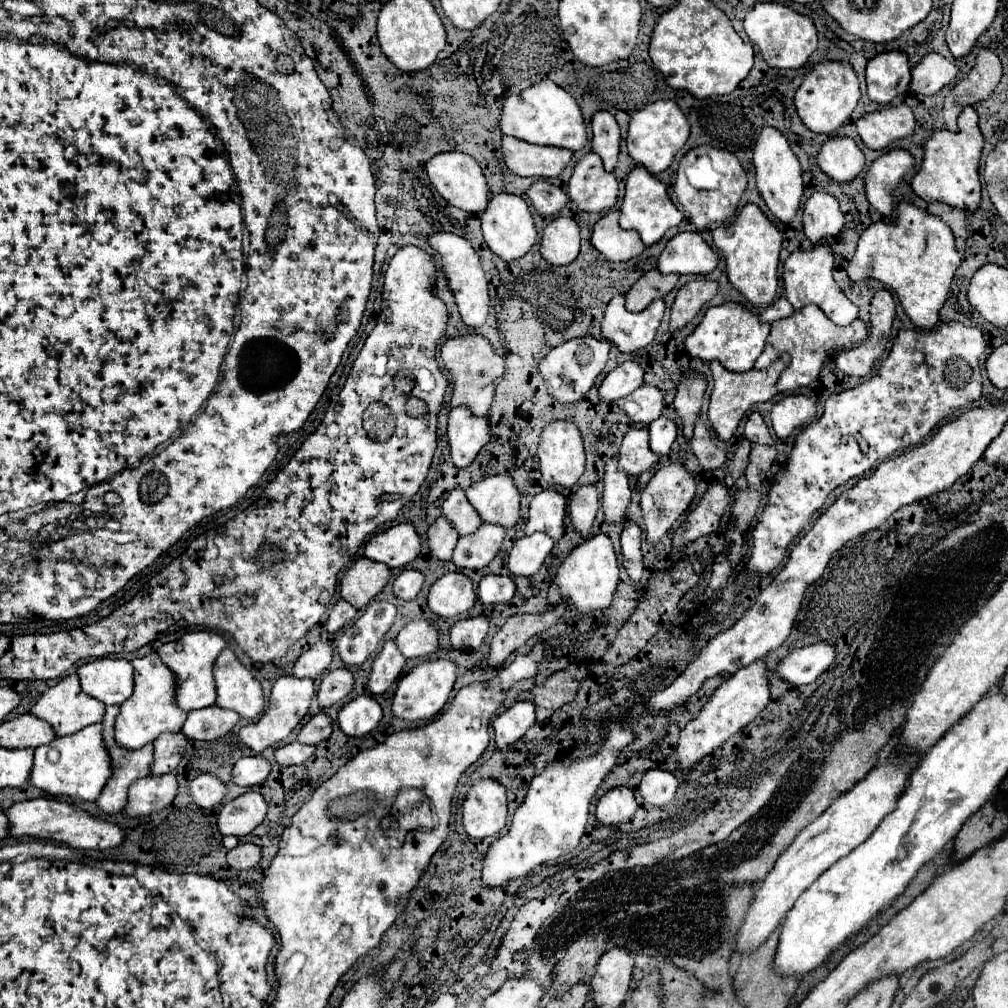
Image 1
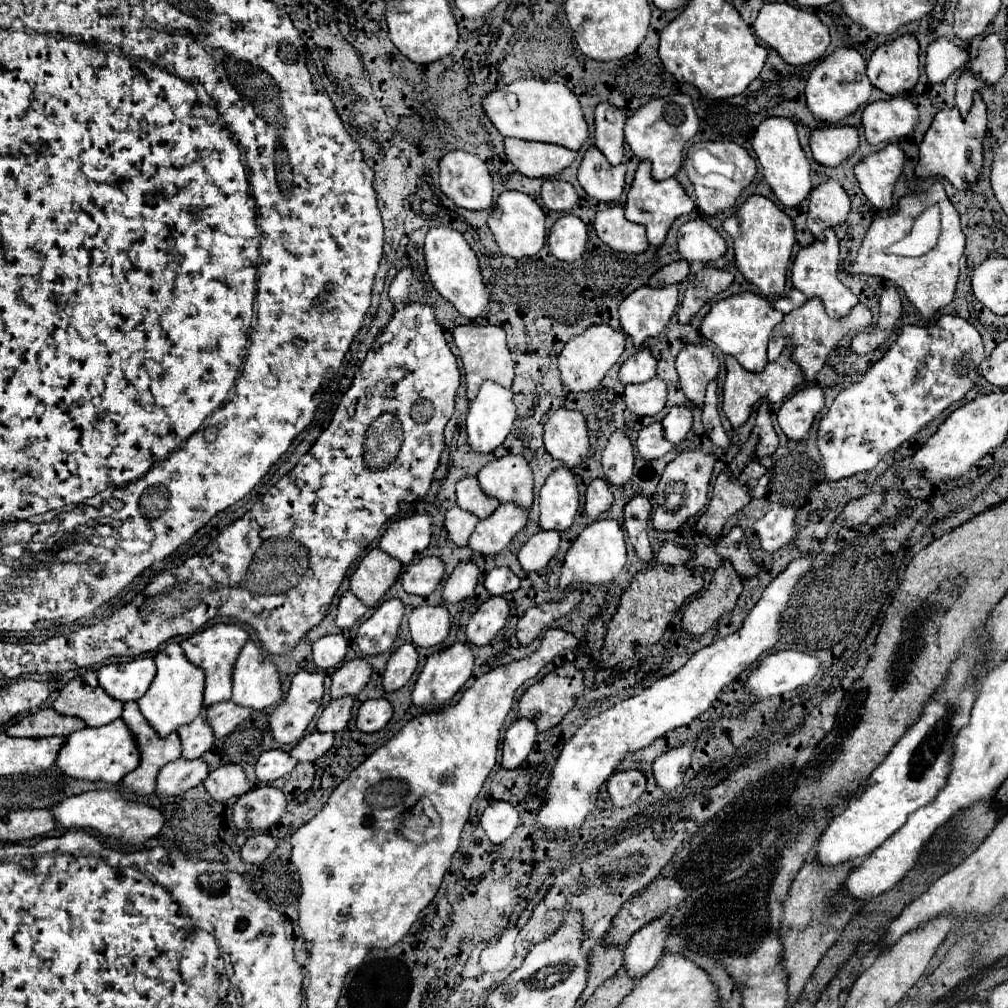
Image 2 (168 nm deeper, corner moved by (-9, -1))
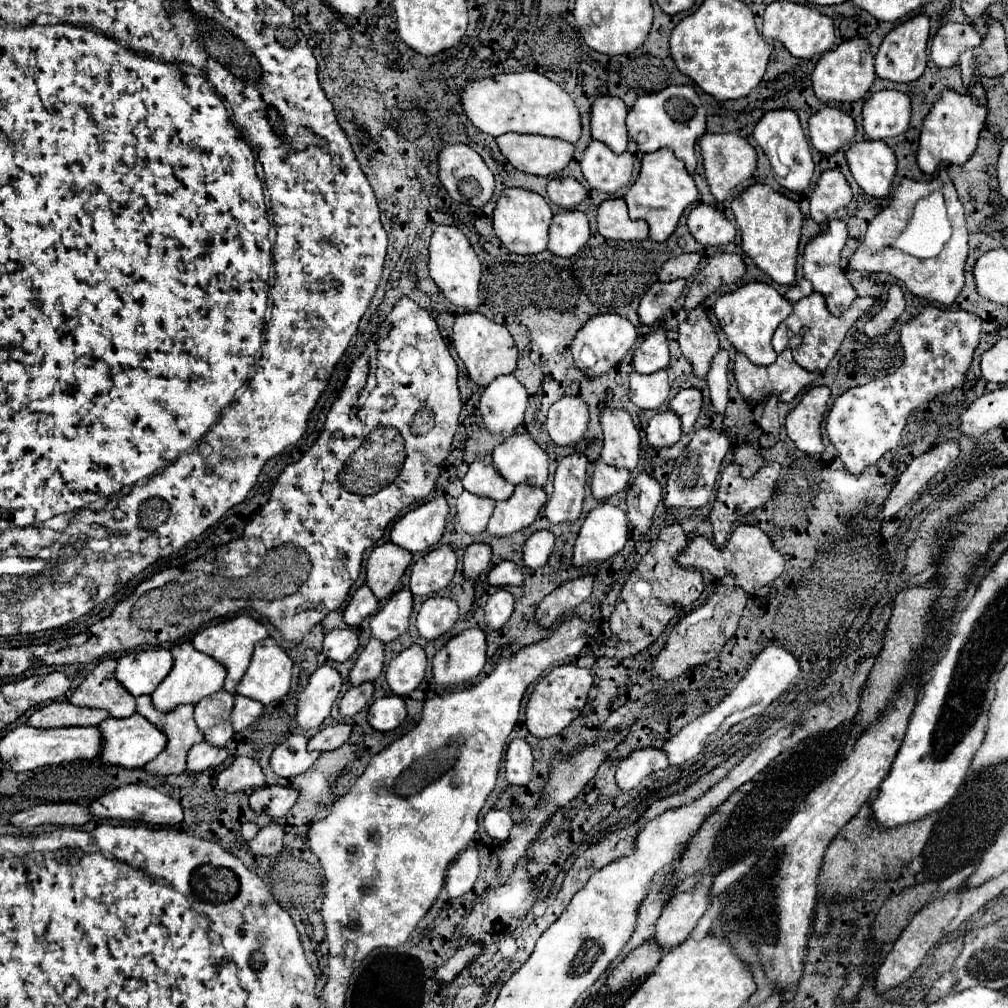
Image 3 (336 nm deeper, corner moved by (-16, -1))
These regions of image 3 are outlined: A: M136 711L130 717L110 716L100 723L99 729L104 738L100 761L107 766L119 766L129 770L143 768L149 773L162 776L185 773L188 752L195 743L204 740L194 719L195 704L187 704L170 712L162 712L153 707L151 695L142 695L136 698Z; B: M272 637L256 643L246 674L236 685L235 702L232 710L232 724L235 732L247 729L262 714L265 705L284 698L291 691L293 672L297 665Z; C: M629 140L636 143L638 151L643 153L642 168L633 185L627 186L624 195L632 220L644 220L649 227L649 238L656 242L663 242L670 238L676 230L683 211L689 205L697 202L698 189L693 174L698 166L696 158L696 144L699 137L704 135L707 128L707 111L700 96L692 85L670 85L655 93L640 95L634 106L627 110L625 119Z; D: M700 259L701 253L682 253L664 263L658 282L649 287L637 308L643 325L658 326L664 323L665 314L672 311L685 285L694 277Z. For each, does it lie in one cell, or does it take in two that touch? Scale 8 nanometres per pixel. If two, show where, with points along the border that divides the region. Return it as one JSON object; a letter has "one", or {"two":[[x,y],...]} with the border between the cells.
{"A":{"two":[[137,712],[154,723],[165,734],[166,738],[166,744],[163,749],[143,768]]},"B":{"two":[[235,695],[240,694],[255,698],[264,705]]},"C":{"two":[[644,154],[666,146],[692,174]]},"D":{"two":[[658,280],[668,281],[684,278],[688,281]]}}

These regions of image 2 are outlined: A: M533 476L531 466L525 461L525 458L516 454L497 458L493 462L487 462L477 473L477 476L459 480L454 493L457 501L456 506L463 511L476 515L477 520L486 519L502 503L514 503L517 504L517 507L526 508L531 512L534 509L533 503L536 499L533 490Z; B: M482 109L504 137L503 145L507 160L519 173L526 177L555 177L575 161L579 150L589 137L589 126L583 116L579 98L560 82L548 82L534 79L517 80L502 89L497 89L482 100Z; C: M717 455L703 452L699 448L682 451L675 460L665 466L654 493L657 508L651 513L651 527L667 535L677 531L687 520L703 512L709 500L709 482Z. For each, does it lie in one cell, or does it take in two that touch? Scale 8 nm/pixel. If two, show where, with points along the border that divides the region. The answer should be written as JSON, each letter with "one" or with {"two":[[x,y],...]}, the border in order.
{"A":{"two":[[476,476],[480,488],[499,503]]},"B":{"two":[[504,138],[515,137],[523,140],[561,144],[576,151]]},"C":"one"}

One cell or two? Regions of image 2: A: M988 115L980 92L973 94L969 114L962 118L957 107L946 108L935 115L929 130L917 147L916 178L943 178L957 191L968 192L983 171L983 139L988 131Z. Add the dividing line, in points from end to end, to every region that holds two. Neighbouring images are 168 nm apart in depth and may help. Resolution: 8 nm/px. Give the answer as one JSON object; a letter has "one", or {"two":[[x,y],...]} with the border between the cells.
{"A":"one"}

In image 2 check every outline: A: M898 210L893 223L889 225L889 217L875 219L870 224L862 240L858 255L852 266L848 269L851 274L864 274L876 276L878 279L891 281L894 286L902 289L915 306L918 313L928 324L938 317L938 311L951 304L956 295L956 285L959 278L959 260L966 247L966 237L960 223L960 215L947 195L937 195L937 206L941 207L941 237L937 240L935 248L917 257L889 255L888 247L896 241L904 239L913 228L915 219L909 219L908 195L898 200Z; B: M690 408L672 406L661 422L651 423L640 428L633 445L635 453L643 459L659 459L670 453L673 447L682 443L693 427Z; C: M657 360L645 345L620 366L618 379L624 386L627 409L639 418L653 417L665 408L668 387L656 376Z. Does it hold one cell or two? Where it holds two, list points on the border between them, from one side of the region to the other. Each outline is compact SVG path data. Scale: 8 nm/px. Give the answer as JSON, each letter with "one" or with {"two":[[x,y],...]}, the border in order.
{"A":"one","B":{"two":[[660,422],[664,438],[673,446]]},"C":{"two":[[656,376],[644,382],[630,383],[624,386]]}}

